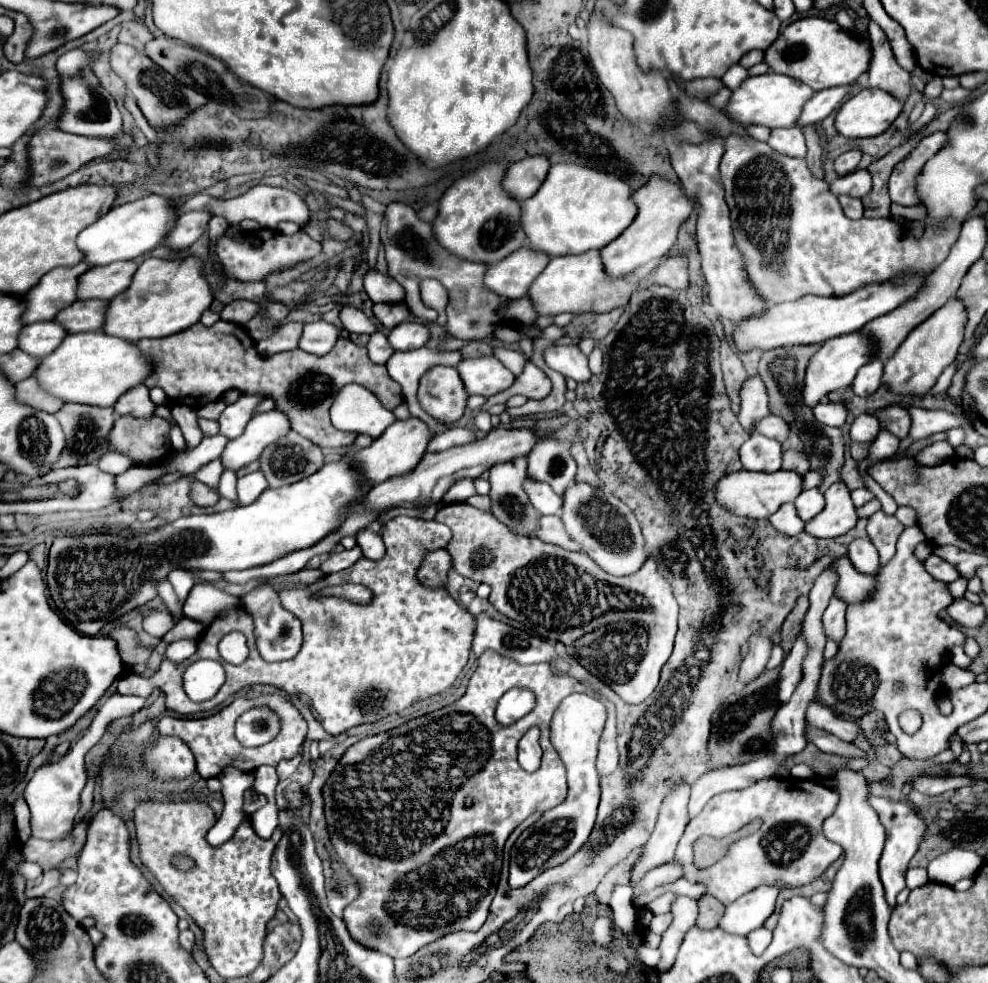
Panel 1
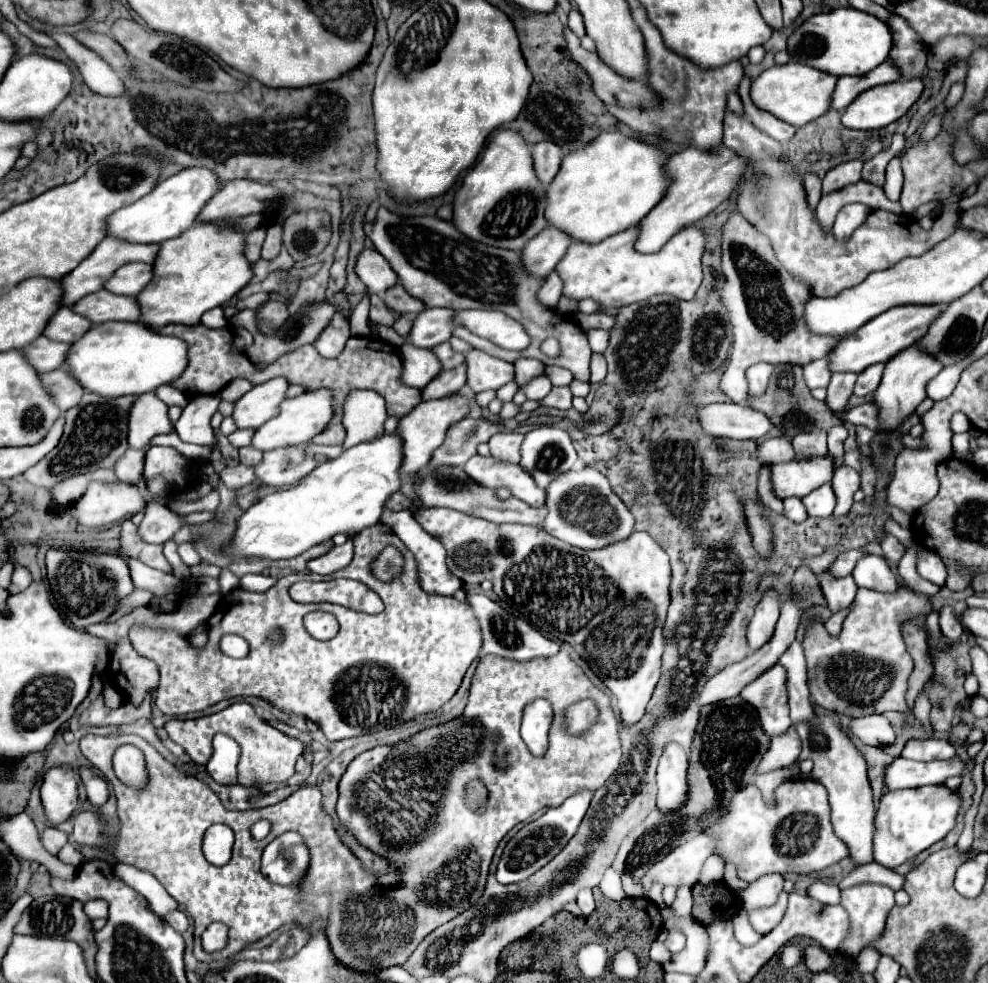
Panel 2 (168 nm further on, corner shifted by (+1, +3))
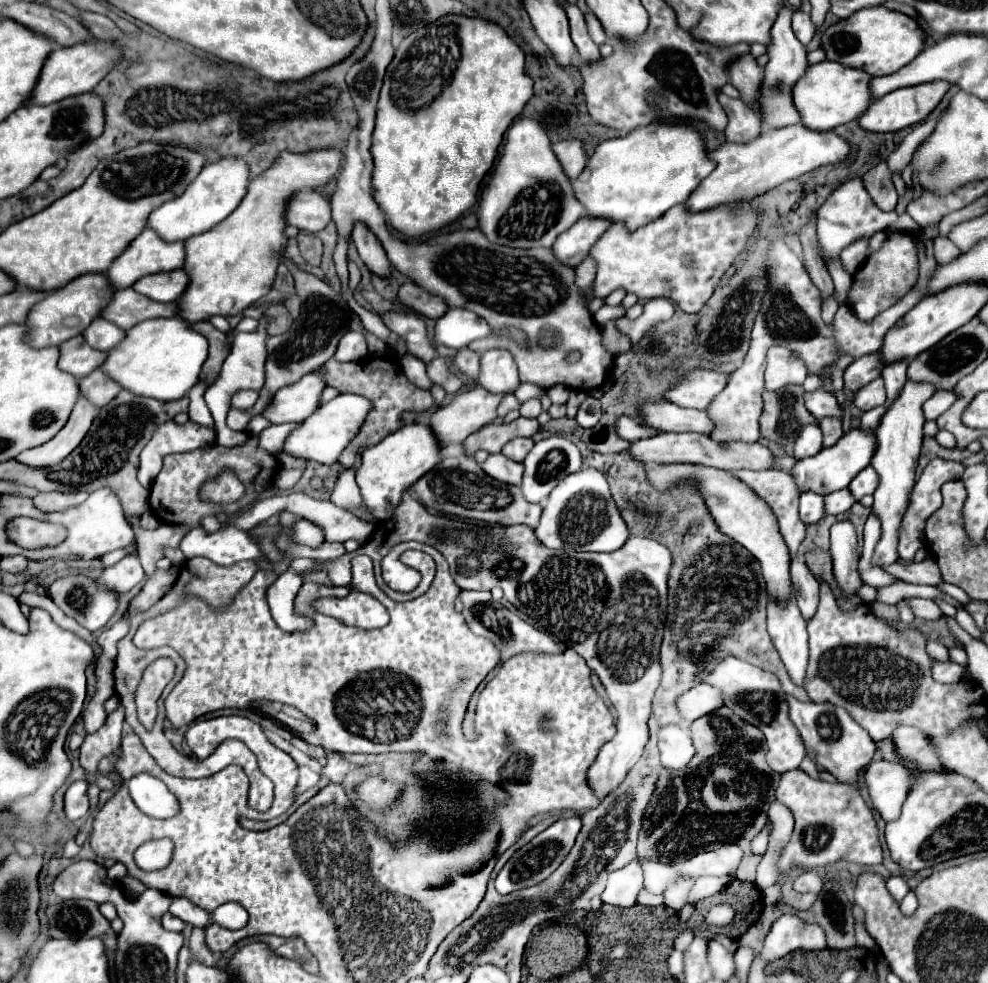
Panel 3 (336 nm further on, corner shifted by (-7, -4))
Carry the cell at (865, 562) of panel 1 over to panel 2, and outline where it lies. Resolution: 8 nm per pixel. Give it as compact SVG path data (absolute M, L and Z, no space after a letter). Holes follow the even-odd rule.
M866 553L858 559L852 577L858 587L868 587L876 591L894 591L898 587L898 577L892 573L884 557Z

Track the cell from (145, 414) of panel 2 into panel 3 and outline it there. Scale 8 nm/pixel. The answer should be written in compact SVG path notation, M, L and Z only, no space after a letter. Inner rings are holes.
M164 422L156 432L154 438L146 444L146 448L140 454L140 468L138 468L138 480L140 484L150 490L154 478L162 470L162 460L168 454L174 452L192 452L200 450L202 446L210 446L216 442L216 430L200 426L196 422L186 422L182 426L170 422Z

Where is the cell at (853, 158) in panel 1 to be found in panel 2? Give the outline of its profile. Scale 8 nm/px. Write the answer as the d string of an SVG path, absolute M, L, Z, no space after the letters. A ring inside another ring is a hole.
M852 159L852 161L836 165L822 179L822 193L836 191L836 189L840 189L844 185L860 181L860 171L862 171L862 161L860 159Z

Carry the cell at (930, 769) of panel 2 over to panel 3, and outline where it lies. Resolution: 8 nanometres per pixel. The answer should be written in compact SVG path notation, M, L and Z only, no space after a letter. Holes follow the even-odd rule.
M870 762L864 770L864 782L872 800L872 808L884 822L892 822L900 816L902 802L912 786L912 776L900 764Z

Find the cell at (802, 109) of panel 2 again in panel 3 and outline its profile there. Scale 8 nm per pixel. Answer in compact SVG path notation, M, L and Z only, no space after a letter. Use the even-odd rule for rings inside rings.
M832 60L812 64L806 78L794 86L794 104L802 114L802 124L812 130L832 130L840 124L856 120L872 102L870 94L872 76L864 70L850 68Z

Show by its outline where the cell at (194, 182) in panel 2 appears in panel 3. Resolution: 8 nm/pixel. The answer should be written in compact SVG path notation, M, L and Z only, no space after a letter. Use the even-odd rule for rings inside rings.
M220 158L212 164L206 164L198 178L184 190L182 196L174 198L172 202L164 202L158 210L154 210L148 218L148 226L158 232L158 236L176 242L188 240L194 234L202 234L224 218L228 218L236 206L240 206L246 188L250 182L250 168L244 158Z

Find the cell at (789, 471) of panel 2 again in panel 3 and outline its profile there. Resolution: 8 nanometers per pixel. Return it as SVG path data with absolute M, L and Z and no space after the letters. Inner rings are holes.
M854 428L854 430L846 432L834 446L822 448L812 458L798 460L796 466L792 468L792 476L798 482L800 490L814 490L816 494L826 496L830 492L848 488L848 484L852 482L852 478L870 464L874 452L876 452L876 434L870 432L870 430Z

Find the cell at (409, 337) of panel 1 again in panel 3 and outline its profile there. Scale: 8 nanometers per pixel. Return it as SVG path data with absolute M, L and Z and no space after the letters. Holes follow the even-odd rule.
M450 308L436 322L436 344L444 344L450 348L466 348L472 340L480 340L490 334L490 326L478 314L462 308Z

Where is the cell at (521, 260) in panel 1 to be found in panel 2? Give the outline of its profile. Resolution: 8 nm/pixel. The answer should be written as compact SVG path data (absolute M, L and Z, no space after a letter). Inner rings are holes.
M546 227L546 231L540 231L520 251L522 269L530 277L536 277L536 279L546 277L548 273L554 271L556 263L562 259L568 245L570 245L570 239L566 239L566 235L562 235L560 231L550 231L550 227Z

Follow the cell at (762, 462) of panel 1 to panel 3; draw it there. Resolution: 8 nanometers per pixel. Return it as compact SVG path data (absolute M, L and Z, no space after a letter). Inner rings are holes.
M808 424L808 426L804 426L804 432L798 436L796 446L794 446L796 460L814 456L820 450L822 450L822 430L820 430L820 424Z

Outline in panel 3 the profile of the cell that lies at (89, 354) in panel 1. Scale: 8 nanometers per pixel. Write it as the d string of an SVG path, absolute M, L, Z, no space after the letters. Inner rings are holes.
M156 318L130 328L126 332L126 342L122 342L118 350L110 350L102 370L106 370L114 382L122 384L134 394L170 402L186 396L188 390L200 380L202 364L206 358L208 340L200 332L192 330L184 318Z

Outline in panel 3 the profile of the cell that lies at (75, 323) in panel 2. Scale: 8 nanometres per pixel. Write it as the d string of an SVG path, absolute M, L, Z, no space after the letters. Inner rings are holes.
M98 318L88 326L88 330L84 330L82 336L86 336L86 342L90 342L90 346L94 346L96 350L108 352L126 338L126 332L112 322Z

